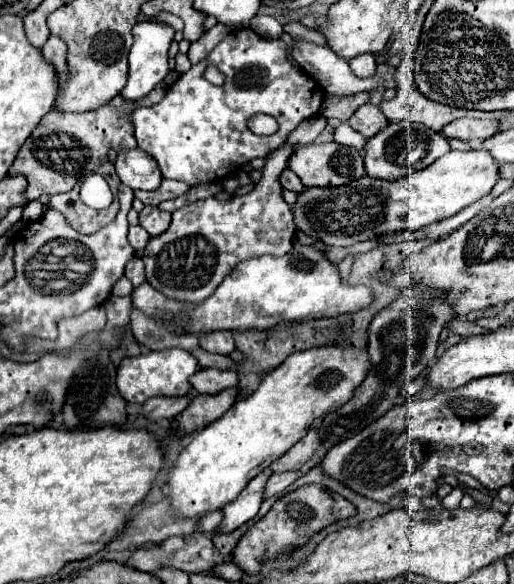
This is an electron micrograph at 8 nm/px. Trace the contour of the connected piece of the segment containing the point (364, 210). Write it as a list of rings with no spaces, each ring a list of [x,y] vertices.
[[[486,149],[450,151],[430,167],[414,171],[398,181],[370,179],[364,175],[346,187],[306,189],[298,195],[294,205],[294,223],[306,235],[314,237],[318,245],[350,247],[358,241],[370,241],[408,229],[410,215],[414,219],[414,229],[452,217],[474,201],[486,197],[498,179],[498,163]]]

